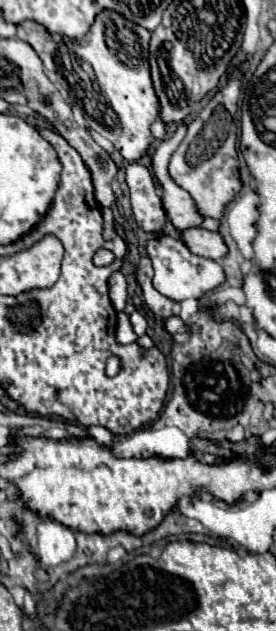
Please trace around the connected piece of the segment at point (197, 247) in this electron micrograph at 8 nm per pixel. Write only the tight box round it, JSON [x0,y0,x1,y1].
[181,228,227,260]

